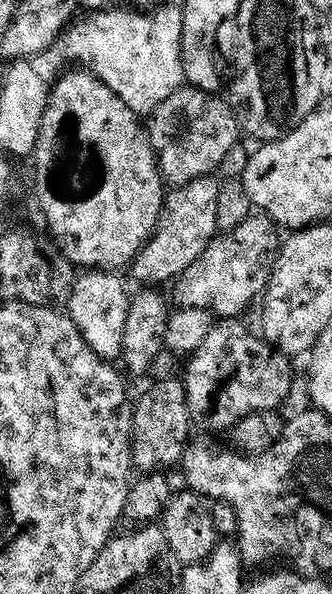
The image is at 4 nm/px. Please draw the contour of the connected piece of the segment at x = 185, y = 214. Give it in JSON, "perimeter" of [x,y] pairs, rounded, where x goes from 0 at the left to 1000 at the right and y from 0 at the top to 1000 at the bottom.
{"perimeter":[[[648,295],[611,296],[527,311],[497,328],[470,386],[392,446],[401,468],[422,471],[410,475],[434,481],[482,481],[491,480],[491,471],[527,473],[542,458],[560,455],[560,448],[572,448],[572,441],[584,441],[584,434],[596,434],[608,421],[620,421],[620,414],[657,391],[645,359],[663,313],[666,305]]]}

